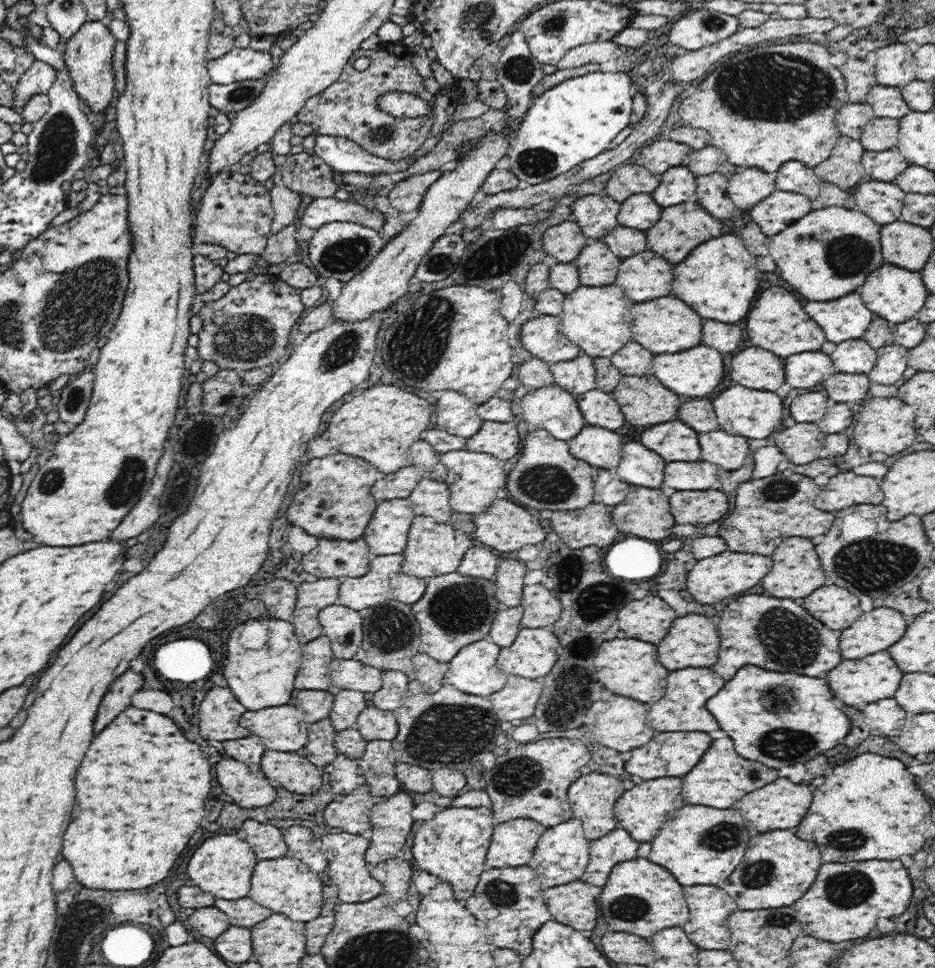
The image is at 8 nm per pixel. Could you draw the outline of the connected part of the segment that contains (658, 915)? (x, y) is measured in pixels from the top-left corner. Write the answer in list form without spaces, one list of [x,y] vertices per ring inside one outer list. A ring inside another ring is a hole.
[[[642,857],[617,864],[611,870],[598,904],[608,922],[608,932],[628,932],[646,940],[650,940],[658,930],[684,926],[689,918],[684,887],[676,882],[670,871]]]

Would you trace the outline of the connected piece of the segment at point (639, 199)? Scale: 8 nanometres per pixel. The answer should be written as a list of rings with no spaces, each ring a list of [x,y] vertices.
[[[650,193],[633,194],[621,203],[618,222],[622,227],[648,230],[660,220],[662,209]]]

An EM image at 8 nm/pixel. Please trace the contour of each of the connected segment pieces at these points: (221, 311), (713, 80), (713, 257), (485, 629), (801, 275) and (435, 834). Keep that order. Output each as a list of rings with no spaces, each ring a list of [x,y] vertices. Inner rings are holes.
[[[258,274],[255,279],[244,281],[237,287],[230,287],[220,300],[204,303],[197,313],[202,319],[201,330],[197,333],[197,350],[202,361],[215,362],[220,369],[233,370],[239,375],[243,370],[254,370],[268,364],[276,364],[288,348],[290,332],[304,312],[304,303],[300,298],[300,289],[294,288],[282,281],[277,275]]]
[[[811,40],[780,46],[754,46],[732,54],[680,104],[682,122],[708,131],[711,145],[724,151],[727,161],[735,166],[773,173],[784,162],[799,160],[813,168],[832,154],[841,137],[835,127],[835,117],[839,108],[849,102],[845,78],[841,70],[830,63],[830,56],[824,43]]]
[[[720,236],[700,244],[684,262],[674,268],[674,294],[692,306],[702,318],[736,324],[746,318],[760,288],[756,258],[748,254],[736,236]]]
[[[451,572],[427,579],[427,588],[420,600],[410,606],[414,618],[418,621],[421,634],[421,652],[443,663],[449,663],[458,651],[477,640],[488,638],[496,613],[508,608],[496,598],[496,584],[490,579],[462,576]]]
[[[821,208],[810,211],[794,224],[788,225],[782,232],[770,238],[770,256],[780,268],[780,276],[784,278],[802,298],[812,302],[830,302],[856,293],[864,284],[866,277],[880,268],[884,263],[881,250],[881,224],[874,222],[857,208]]]
[[[485,806],[444,808],[442,814],[436,814],[432,820],[424,822],[414,834],[411,853],[416,862],[416,868],[426,870],[428,874],[434,874],[444,882],[450,882],[456,898],[468,900],[474,894],[478,876],[484,872],[486,852],[494,830],[492,816],[492,810]]]

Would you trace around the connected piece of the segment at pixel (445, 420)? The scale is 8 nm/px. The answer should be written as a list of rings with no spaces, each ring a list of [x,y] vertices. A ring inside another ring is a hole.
[[[442,391],[442,396],[435,401],[435,404],[436,428],[465,439],[469,439],[480,430],[483,420],[477,413],[478,404],[465,394]]]

